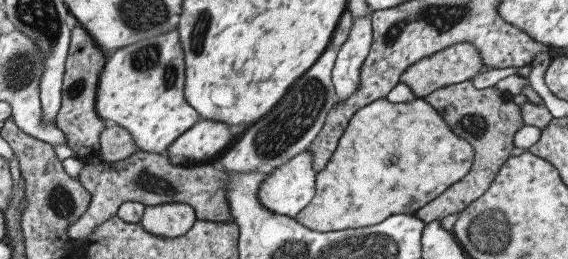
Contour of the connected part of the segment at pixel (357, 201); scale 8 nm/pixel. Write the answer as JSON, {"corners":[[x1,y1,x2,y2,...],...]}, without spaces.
{"corners":[[386,97,375,100,357,110,349,120,328,164,316,173,313,199,295,220,314,232,332,232,374,226,396,214,415,215,419,208,464,178,473,160,472,145,456,136,423,98,398,104]]}

